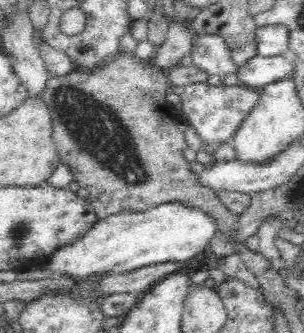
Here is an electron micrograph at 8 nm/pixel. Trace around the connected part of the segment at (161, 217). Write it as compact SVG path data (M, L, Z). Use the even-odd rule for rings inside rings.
M159 203L143 212L123 211L99 219L79 240L52 252L46 267L68 277L85 278L95 272L121 274L159 262L183 262L204 255L207 242L217 231L215 219L194 206Z

